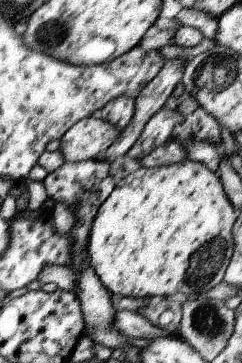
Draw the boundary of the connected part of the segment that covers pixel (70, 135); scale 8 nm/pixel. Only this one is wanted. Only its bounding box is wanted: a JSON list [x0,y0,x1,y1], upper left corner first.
[58,115,121,162]

